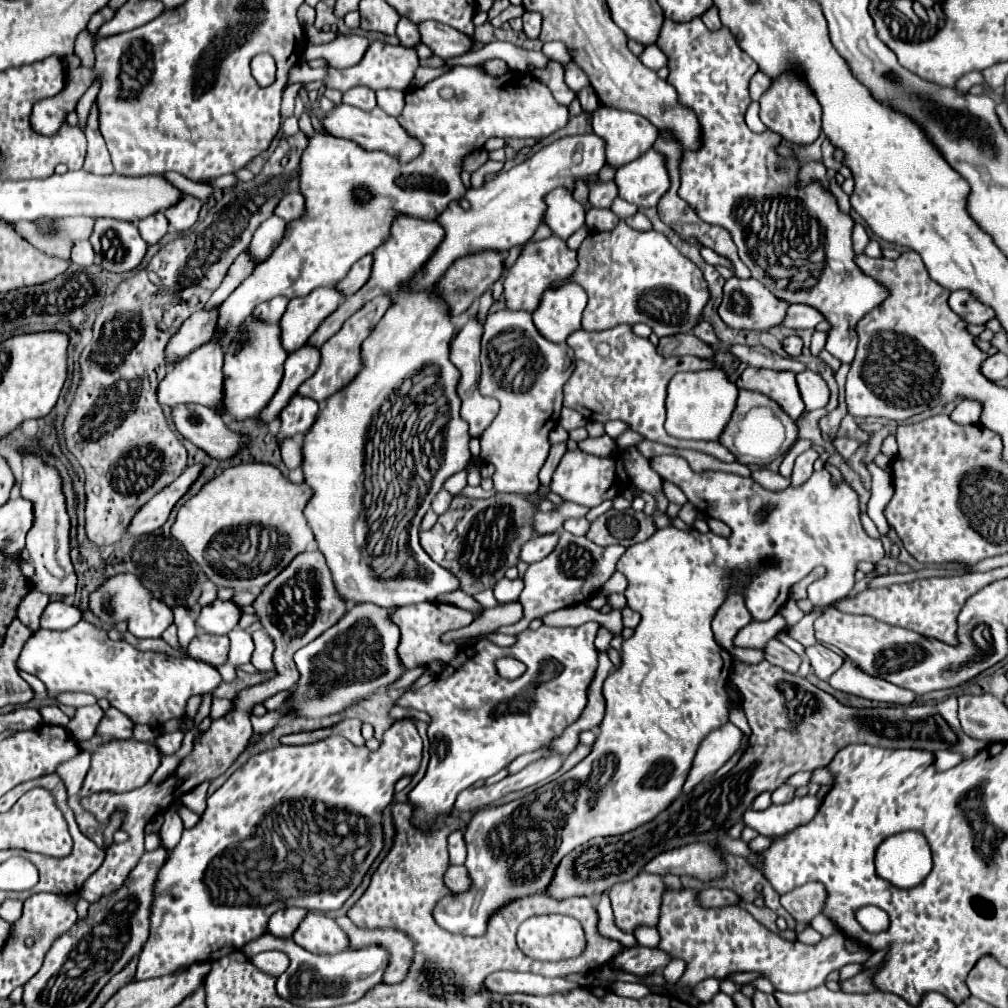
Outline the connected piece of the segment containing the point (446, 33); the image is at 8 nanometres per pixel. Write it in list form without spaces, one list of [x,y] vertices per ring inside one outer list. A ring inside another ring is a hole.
[[[438,21],[418,23],[418,33],[420,33],[420,41],[424,45],[428,45],[432,49],[432,53],[442,59],[458,57],[458,55],[470,51],[470,47],[472,47],[470,37],[466,37],[466,35],[458,33],[456,29],[442,25]]]

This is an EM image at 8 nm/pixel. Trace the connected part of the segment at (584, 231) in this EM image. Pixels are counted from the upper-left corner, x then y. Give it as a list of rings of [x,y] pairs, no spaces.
[[[582,225],[574,235],[570,235],[570,237],[566,239],[566,245],[568,245],[570,249],[578,249],[578,247],[580,247],[580,243],[586,239],[586,235],[588,235],[588,227],[586,227],[586,225]]]

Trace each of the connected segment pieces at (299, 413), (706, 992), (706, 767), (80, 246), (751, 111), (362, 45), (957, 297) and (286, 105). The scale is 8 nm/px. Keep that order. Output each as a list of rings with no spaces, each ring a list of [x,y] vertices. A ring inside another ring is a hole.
[[[292,395],[292,399],[288,401],[286,409],[280,413],[280,431],[278,431],[278,441],[286,439],[286,437],[294,437],[296,433],[306,433],[318,415],[318,403],[310,401],[310,397],[298,397]]]
[[[706,979],[706,981],[702,981],[702,983],[698,985],[698,995],[700,995],[700,999],[702,999],[702,1001],[710,1001],[710,999],[720,991],[718,985],[720,985],[718,979]]]
[[[726,723],[720,729],[712,731],[698,747],[692,769],[684,783],[684,793],[690,793],[698,783],[702,783],[706,777],[714,775],[726,761],[730,761],[742,747],[742,731]]]
[[[74,241],[72,243],[72,253],[70,253],[70,261],[86,267],[86,265],[92,265],[94,261],[94,251],[92,251],[92,245],[88,241]]]
[[[752,103],[752,105],[748,107],[748,111],[746,111],[746,125],[748,125],[754,133],[766,131],[764,123],[762,123],[760,117],[758,117],[758,111],[760,111],[760,105],[758,105],[758,103]]]
[[[348,33],[348,35],[340,35],[336,41],[326,43],[326,45],[308,45],[302,57],[306,61],[324,59],[328,65],[336,69],[346,69],[346,67],[356,65],[364,57],[368,45],[370,41],[364,35]]]
[[[958,289],[950,295],[950,307],[962,319],[966,319],[968,323],[974,323],[974,325],[984,325],[986,321],[990,321],[994,317],[994,311],[988,305],[978,301],[970,291],[962,291],[962,289]]]
[[[304,83],[292,85],[292,87],[288,87],[288,91],[284,93],[284,97],[282,97],[282,115],[284,115],[284,117],[290,117],[290,115],[294,113],[294,97],[296,97],[296,93],[298,93],[304,85]]]

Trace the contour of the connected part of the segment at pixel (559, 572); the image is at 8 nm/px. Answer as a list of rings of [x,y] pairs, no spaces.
[[[560,531],[560,541],[554,547],[554,551],[544,557],[538,563],[532,563],[524,575],[524,591],[522,591],[522,605],[524,605],[524,619],[518,621],[512,627],[500,627],[494,633],[504,633],[504,635],[520,635],[528,623],[536,617],[542,617],[550,611],[556,609],[564,609],[564,607],[572,607],[578,605],[586,599],[590,599],[592,595],[596,595],[604,583],[614,575],[616,571],[616,563],[620,561],[622,553],[626,549],[622,545],[608,545],[608,547],[600,547],[594,545],[592,541],[588,541],[586,537],[576,537],[568,531]]]

